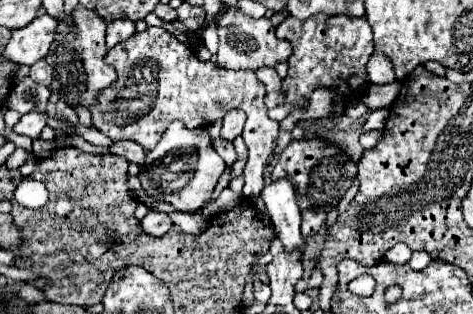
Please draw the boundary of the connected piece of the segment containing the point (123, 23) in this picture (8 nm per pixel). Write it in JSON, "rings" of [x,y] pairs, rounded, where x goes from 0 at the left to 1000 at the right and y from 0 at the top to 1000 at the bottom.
{"rings":[[[239,64],[226,83],[226,153],[239,153],[243,140],[268,127],[285,102],[285,76],[273,64]]]}

